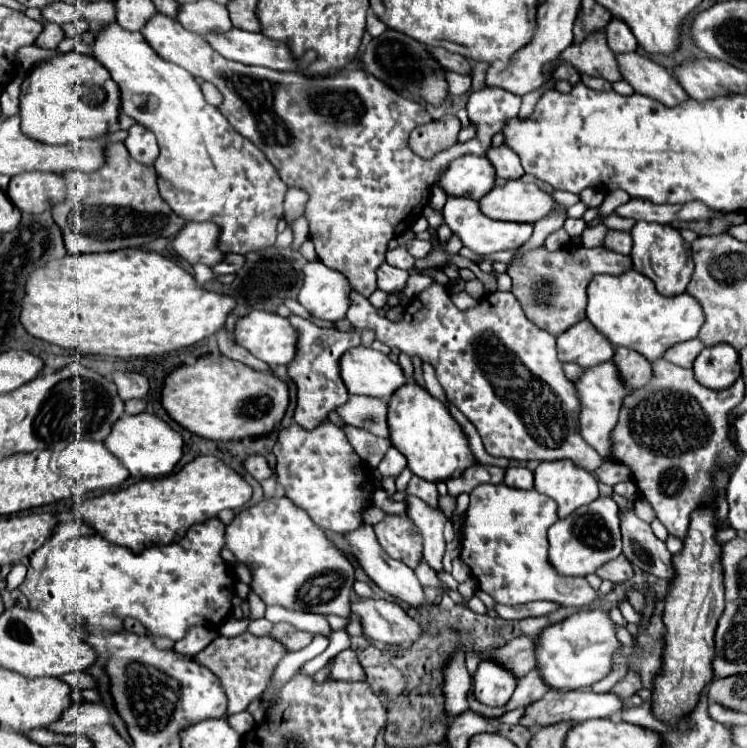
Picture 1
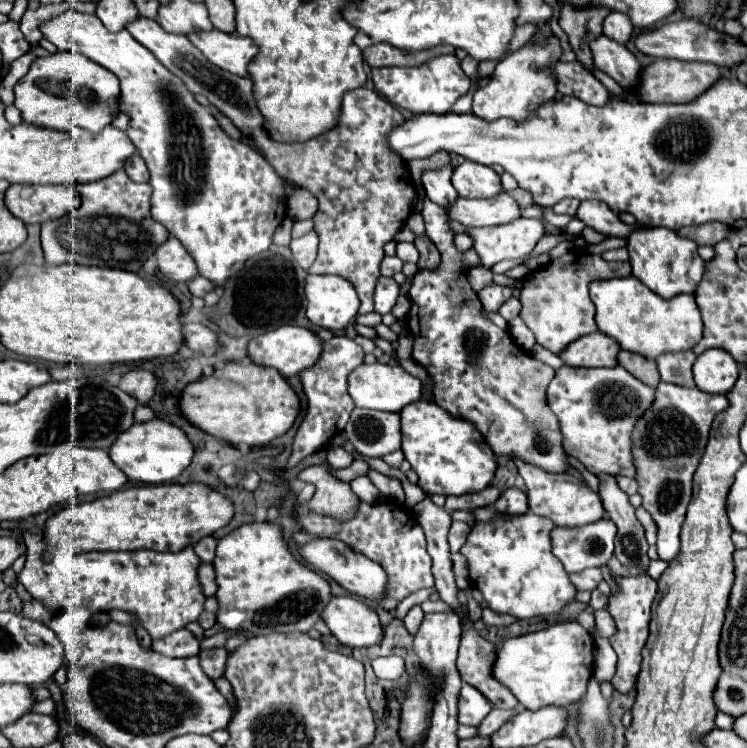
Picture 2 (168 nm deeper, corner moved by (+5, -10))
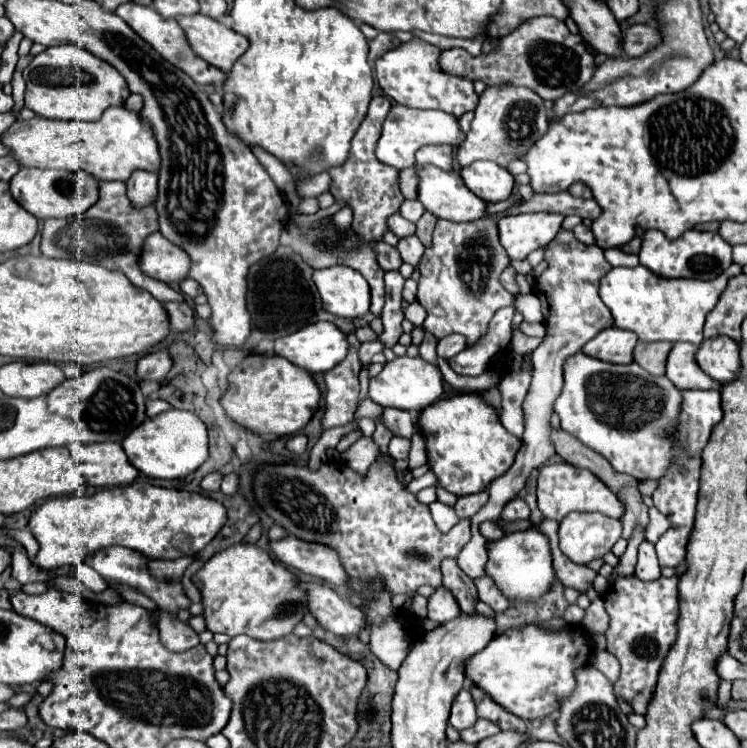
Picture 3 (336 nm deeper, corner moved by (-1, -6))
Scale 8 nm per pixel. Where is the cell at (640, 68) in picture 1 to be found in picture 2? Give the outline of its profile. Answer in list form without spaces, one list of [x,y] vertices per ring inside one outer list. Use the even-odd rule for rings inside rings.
[[[601,34],[589,44],[589,48],[593,52],[593,64],[599,70],[609,74],[623,88],[635,88],[641,66],[623,44],[615,44],[615,40]]]

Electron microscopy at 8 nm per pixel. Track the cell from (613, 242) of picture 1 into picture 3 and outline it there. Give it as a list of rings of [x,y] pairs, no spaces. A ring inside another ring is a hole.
[[[619,248],[605,250],[605,258],[611,266],[639,266],[637,254],[627,254],[627,252],[621,252]]]

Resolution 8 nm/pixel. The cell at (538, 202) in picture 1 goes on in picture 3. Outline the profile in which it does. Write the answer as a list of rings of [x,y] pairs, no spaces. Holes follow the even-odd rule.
[[[425,166],[417,168],[419,174],[419,202],[425,206],[425,210],[433,212],[437,218],[445,218],[451,222],[475,222],[483,216],[487,216],[487,202],[475,196],[461,180],[457,172],[441,172],[439,168]]]

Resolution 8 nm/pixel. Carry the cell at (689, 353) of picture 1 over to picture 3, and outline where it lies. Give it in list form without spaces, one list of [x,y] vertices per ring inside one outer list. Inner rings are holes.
[[[675,342],[669,358],[667,358],[667,378],[679,388],[679,390],[691,390],[691,388],[699,388],[699,390],[709,390],[715,388],[719,390],[721,384],[717,386],[715,380],[711,380],[697,364],[695,354],[697,354],[699,346],[695,344],[685,344],[685,342]]]

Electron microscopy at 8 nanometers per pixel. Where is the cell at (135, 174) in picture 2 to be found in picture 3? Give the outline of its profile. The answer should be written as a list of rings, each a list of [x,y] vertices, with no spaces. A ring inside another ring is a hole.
[[[135,170],[127,180],[127,192],[137,208],[145,206],[157,196],[157,174],[147,170]]]

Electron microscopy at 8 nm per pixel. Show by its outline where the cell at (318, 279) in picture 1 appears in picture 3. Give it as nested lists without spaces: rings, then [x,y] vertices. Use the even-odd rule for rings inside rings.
[[[333,266],[313,272],[323,310],[341,318],[359,318],[369,312],[369,284],[361,272]]]

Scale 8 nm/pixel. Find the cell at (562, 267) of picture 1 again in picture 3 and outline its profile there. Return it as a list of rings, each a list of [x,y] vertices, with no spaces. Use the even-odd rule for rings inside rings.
[[[559,232],[557,238],[549,244],[545,250],[545,260],[549,268],[539,276],[535,294],[541,300],[543,306],[543,320],[545,320],[545,338],[535,348],[533,352],[533,380],[529,386],[529,392],[523,400],[523,418],[525,418],[525,432],[523,432],[523,444],[517,452],[515,464],[497,480],[493,480],[487,488],[489,492],[489,502],[471,518],[471,530],[473,538],[457,556],[459,568],[469,576],[469,578],[479,578],[483,576],[483,568],[487,562],[487,552],[485,552],[485,538],[479,534],[477,526],[485,520],[497,520],[501,514],[501,508],[519,494],[523,488],[529,472],[537,466],[543,466],[549,462],[551,456],[555,456],[553,440],[551,440],[551,414],[553,414],[553,404],[557,396],[561,394],[561,384],[563,384],[563,364],[569,356],[577,354],[587,340],[591,340],[595,334],[601,330],[613,326],[613,316],[609,308],[603,304],[599,298],[599,280],[613,268],[607,264],[603,250],[599,246],[587,246],[575,240],[571,232]]]

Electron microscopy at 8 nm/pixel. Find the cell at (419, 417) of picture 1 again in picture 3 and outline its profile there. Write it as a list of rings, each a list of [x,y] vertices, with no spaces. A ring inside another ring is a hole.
[[[459,394],[433,402],[417,414],[415,426],[427,440],[435,438],[435,444],[425,444],[429,470],[437,476],[437,484],[455,496],[485,490],[495,478],[509,470],[521,446],[521,440],[509,436],[503,428],[499,414],[475,394]]]

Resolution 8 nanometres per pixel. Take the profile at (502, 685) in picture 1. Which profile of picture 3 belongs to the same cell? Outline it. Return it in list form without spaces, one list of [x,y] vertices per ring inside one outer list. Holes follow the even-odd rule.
[[[461,688],[461,692],[455,696],[453,700],[453,708],[451,708],[451,718],[449,724],[457,730],[465,730],[471,728],[477,722],[477,710],[475,710],[475,700],[471,696],[469,690]]]

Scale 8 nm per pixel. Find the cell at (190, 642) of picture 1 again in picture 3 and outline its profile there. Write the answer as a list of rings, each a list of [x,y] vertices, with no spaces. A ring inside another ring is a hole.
[[[161,612],[159,618],[159,638],[161,644],[173,652],[185,652],[199,644],[197,632],[189,624],[183,624],[175,616],[169,616],[167,612]]]

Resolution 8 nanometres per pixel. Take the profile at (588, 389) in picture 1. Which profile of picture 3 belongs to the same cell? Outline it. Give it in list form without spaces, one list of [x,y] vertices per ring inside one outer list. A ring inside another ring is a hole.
[[[577,352],[565,360],[565,384],[555,412],[565,432],[603,454],[617,472],[657,480],[673,460],[669,432],[677,422],[679,404],[681,394],[667,376],[651,376],[635,362],[619,366]]]

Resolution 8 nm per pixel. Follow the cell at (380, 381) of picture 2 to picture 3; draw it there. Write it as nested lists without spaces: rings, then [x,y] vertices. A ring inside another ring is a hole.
[[[395,358],[393,362],[387,362],[383,370],[369,380],[369,398],[379,406],[393,406],[409,412],[419,412],[433,404],[443,394],[443,376],[437,366],[427,364],[421,358]]]

